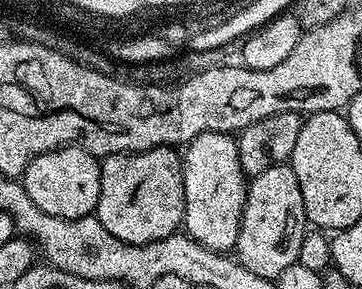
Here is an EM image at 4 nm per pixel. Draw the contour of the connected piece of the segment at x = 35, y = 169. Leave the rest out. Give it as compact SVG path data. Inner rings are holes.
M59 147L49 153L32 155L27 161L21 182L29 201L37 209L62 219L79 219L94 212L101 193L100 160L83 147Z

